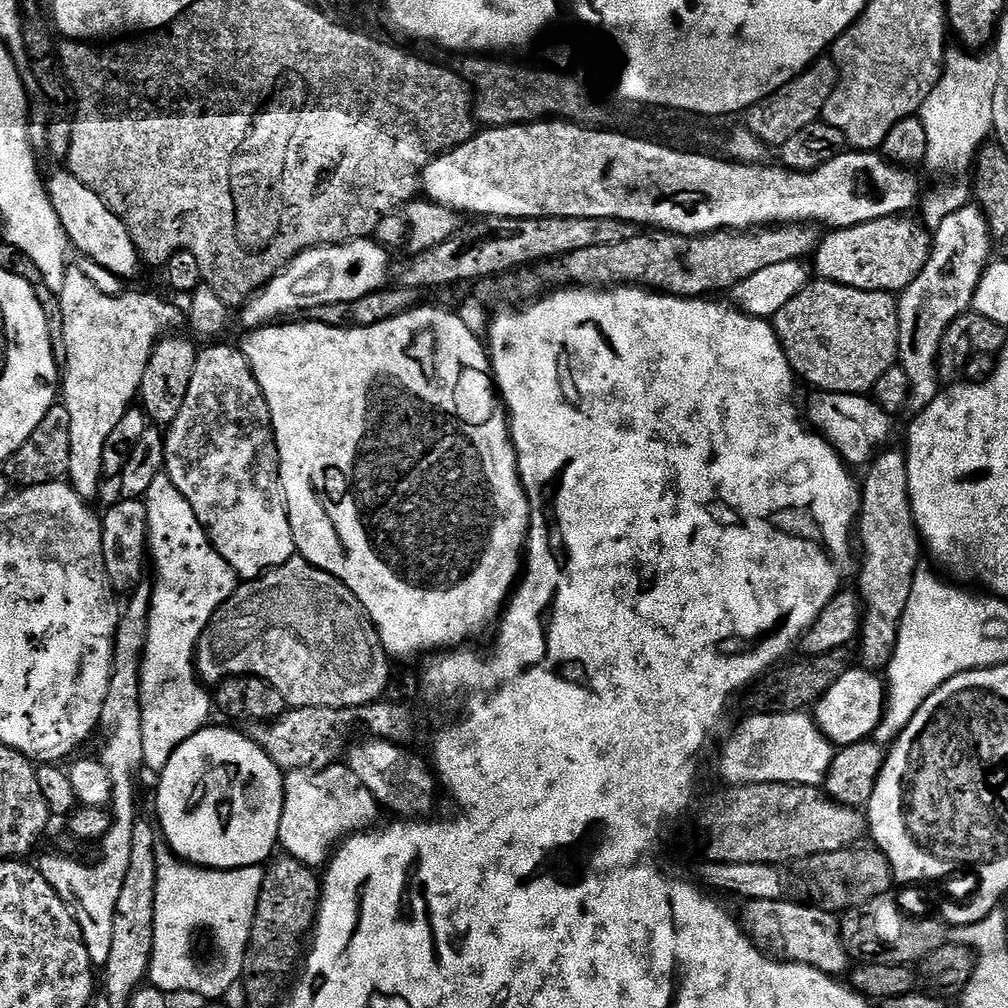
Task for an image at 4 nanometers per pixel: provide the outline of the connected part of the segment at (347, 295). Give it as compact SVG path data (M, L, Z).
M372 238L306 250L292 259L283 272L278 273L243 305L245 329L255 330L271 325L281 318L291 317L288 316L291 312L308 314L312 309L322 306L358 302L358 298L366 298L372 292L381 291L390 280L388 259L388 249Z

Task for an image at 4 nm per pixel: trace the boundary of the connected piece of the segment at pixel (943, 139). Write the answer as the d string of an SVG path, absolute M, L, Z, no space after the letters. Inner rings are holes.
M952 50L945 55L944 74L918 113L926 126L927 167L952 176L967 168L969 171L980 149L993 135L992 97L1000 84L1000 71L991 55L959 51Z

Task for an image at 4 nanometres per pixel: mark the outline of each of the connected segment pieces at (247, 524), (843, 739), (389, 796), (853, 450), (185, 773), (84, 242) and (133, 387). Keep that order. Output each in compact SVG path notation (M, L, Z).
M224 343L205 347L208 349L197 355L186 402L182 402L182 410L164 438L164 472L170 482L178 486L182 498L190 502L190 510L194 510L218 554L226 558L241 581L251 582L291 560L297 551L294 534L290 530L288 500L280 481L280 455L272 429L270 406L243 351Z
M852 666L842 678L834 682L823 697L814 705L814 719L822 734L833 745L843 746L867 740L875 733L884 716L886 707L886 684L875 671L863 666Z
M375 738L365 739L363 742L356 742L347 749L346 763L348 767L362 778L362 786L374 794L374 798L381 805L389 804L400 812L408 812L409 817L416 818L428 808L438 784L430 771L429 765L424 764L416 756L403 752L399 743L390 740L377 740Z
M820 392L812 400L808 412L806 408L806 416L810 421L811 427L819 432L839 454L841 460L849 466L855 464L871 465L872 461L885 451L888 439L892 436L892 424L894 418L886 410L882 410L882 406L878 406L875 399L869 398L864 394L842 394L841 392Z
M205 726L201 728L200 731L194 733L189 740L182 742L182 746L178 746L178 750L174 750L170 762L166 762L164 771L159 773L158 780L160 780L160 785L155 785L154 788L154 791L157 794L157 802L154 805L154 811L156 811L157 816L156 820L163 832L162 836L164 840L167 841L167 845L171 851L181 860L187 861L190 864L210 869L263 865L278 848L280 823L282 822L282 806L284 805L285 773L281 772L280 767L278 767L276 763L264 753L264 750L254 743L254 741L249 740L243 731L235 732L232 728L212 727L213 726Z
M67 167L57 168L60 168L57 172L52 172L49 176L47 173L46 187L54 206L54 214L58 214L58 222L62 222L62 230L68 236L69 245L75 251L77 248L82 255L89 256L87 259L91 263L102 266L110 274L120 277L121 281L128 282L142 268L142 261L122 218L110 211L102 198L98 198L98 194L90 190L90 186L78 182L78 178L74 178Z
M87 274L69 275L64 281L64 289L58 294L58 300L67 347L67 363L62 369L62 403L66 410L70 410L70 470L66 480L84 501L92 502L100 492L100 480L105 479L102 450L106 447L106 438L110 438L114 426L118 426L129 408L133 407L156 343L171 329L168 327L172 320L183 325L186 316L183 311L175 312L162 297L152 292L132 292L129 296L106 294L94 286Z

